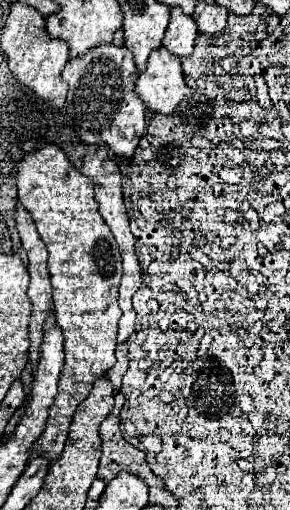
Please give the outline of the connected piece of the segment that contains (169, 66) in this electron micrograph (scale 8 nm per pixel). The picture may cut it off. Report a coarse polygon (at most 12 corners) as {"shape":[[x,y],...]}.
{"shape":[[154,50],[136,80],[146,110],[172,114],[190,88],[180,58]]}

